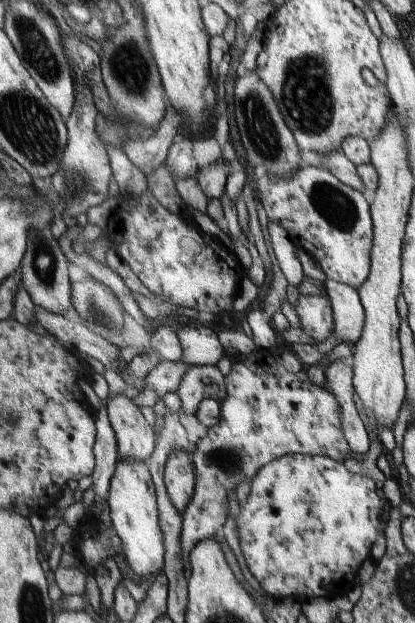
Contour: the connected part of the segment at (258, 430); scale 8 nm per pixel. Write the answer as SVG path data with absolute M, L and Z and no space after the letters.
M256 348L249 354L234 359L232 371L224 376L226 395L219 403L221 416L215 426L208 428L207 435L196 439L195 450L191 452L194 475L196 478L193 496L182 510L182 533L180 545L182 559L187 565L191 549L199 541L216 535L223 527L228 516L229 492L236 490L241 482L251 480L265 466L275 459L287 455L321 455L343 463L349 456L350 446L342 431L341 409L334 394L325 386L310 381L299 380L295 373L286 370L275 359L275 352Z

